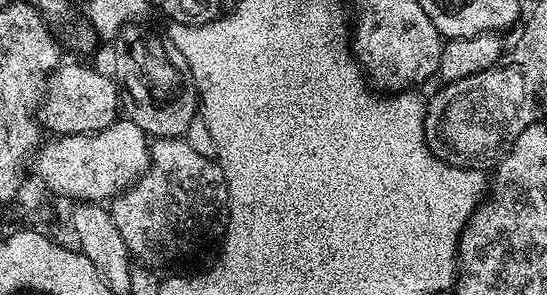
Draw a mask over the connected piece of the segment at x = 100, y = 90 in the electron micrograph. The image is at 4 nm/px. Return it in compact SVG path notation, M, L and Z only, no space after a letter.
M83 64L60 67L51 73L37 104L37 119L44 129L55 136L72 136L86 132L104 132L120 119L119 92L121 88L107 76Z

